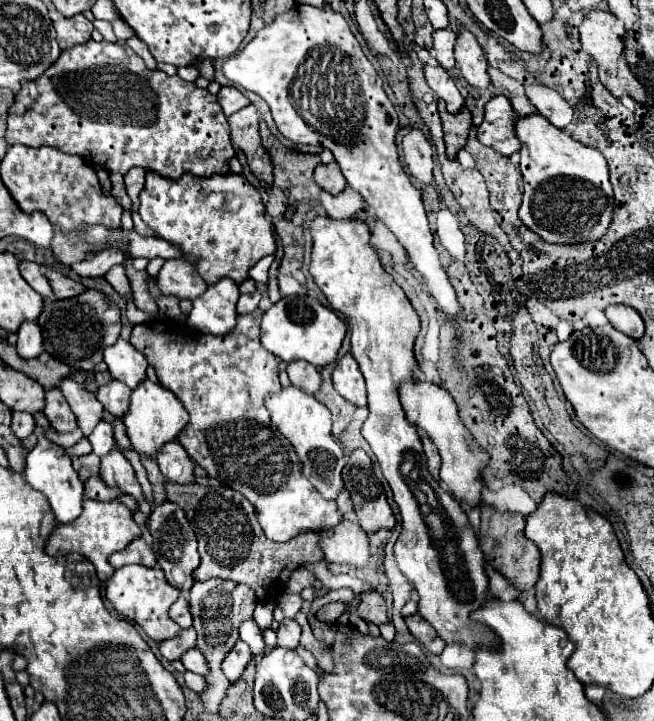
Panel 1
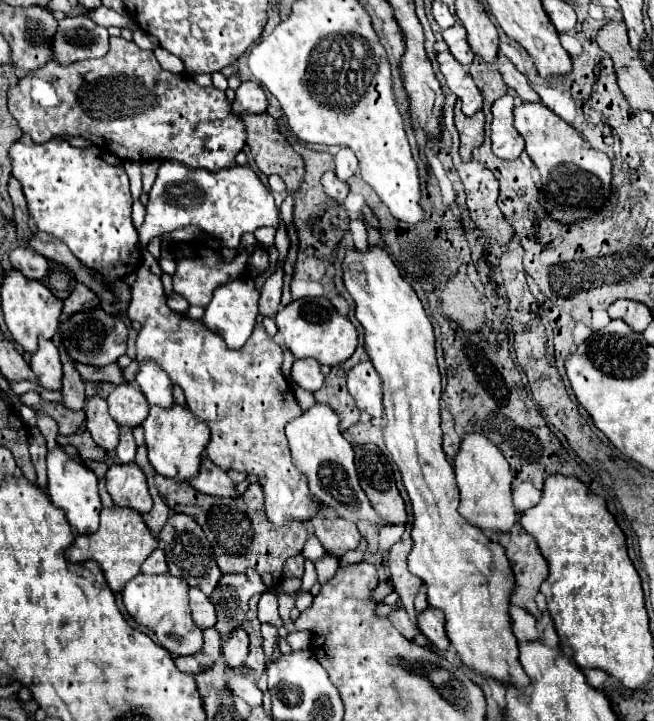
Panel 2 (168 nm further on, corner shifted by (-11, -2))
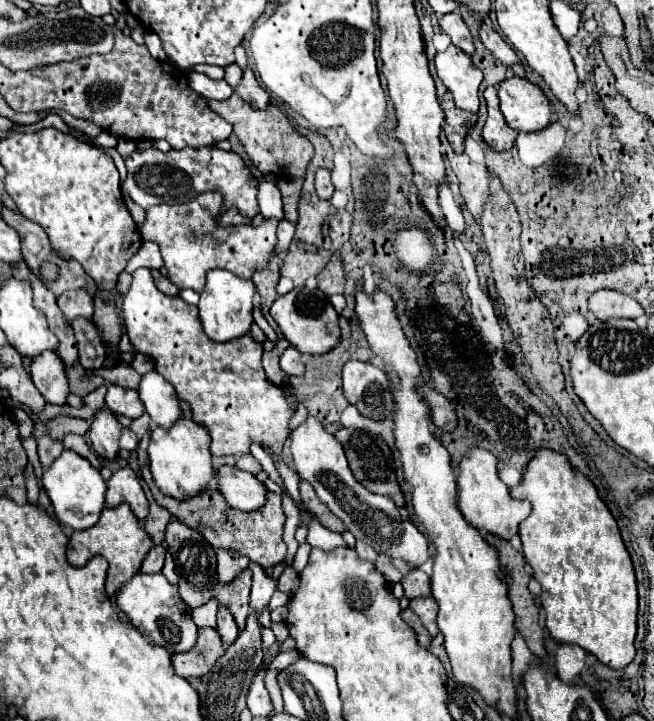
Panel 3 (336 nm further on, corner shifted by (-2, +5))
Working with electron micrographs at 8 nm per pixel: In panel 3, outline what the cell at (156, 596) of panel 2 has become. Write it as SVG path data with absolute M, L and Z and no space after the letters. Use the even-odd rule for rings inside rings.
M161 573L133 575L119 589L117 605L129 617L129 621L133 623L135 629L139 629L143 635L147 635L153 643L165 647L169 653L183 653L183 651L191 651L191 647L195 647L197 627L191 619L191 609L183 603L179 591Z

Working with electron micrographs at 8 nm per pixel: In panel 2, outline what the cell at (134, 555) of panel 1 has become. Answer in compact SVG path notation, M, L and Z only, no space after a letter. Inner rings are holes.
M154 550L142 564L142 572L144 574L166 574L168 566L166 566L166 556L164 550Z

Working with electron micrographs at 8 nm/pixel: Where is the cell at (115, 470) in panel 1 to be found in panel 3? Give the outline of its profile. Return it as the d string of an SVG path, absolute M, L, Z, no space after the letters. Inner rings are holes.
M119 467L107 481L107 495L105 495L107 507L116 507L121 504L121 501L129 503L129 507L137 519L143 521L147 517L149 505L147 505L145 493L137 481L137 475L133 473L131 467Z

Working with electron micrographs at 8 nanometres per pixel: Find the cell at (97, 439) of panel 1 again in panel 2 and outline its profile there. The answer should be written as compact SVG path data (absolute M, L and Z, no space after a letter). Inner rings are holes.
M122 430L120 434L120 444L116 448L116 456L122 464L130 464L134 462L134 456L136 456L136 442L134 442L134 436L130 430Z

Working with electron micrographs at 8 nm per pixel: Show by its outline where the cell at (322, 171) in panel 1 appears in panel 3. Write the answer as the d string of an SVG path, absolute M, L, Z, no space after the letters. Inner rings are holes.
M319 169L319 171L315 173L315 189L317 189L319 199L331 199L335 187L333 187L333 183L331 183L329 169Z

